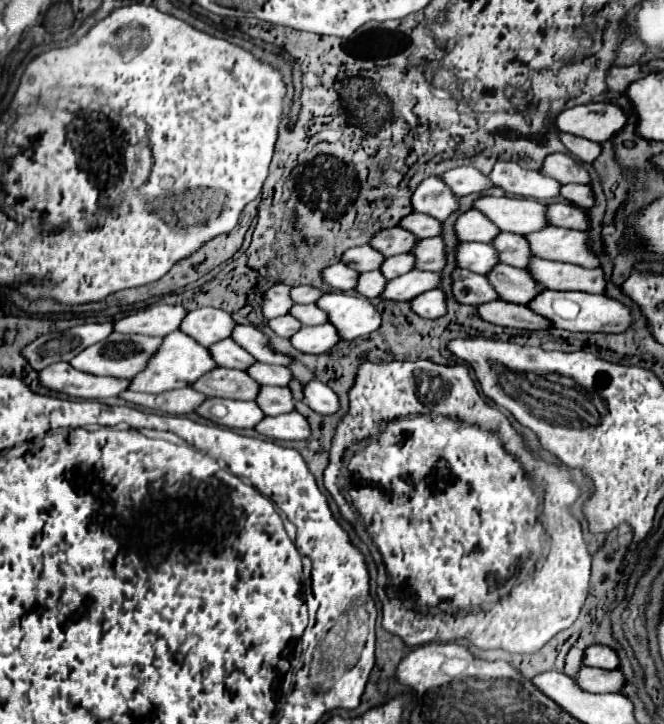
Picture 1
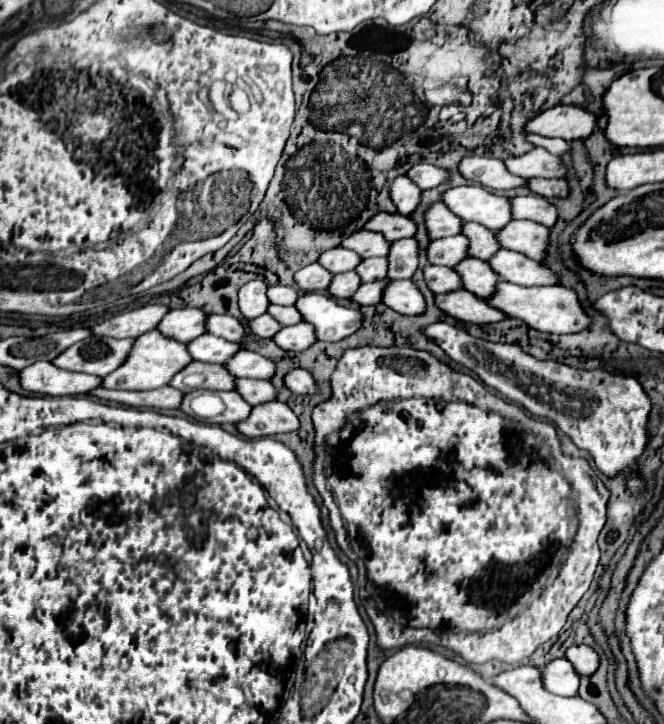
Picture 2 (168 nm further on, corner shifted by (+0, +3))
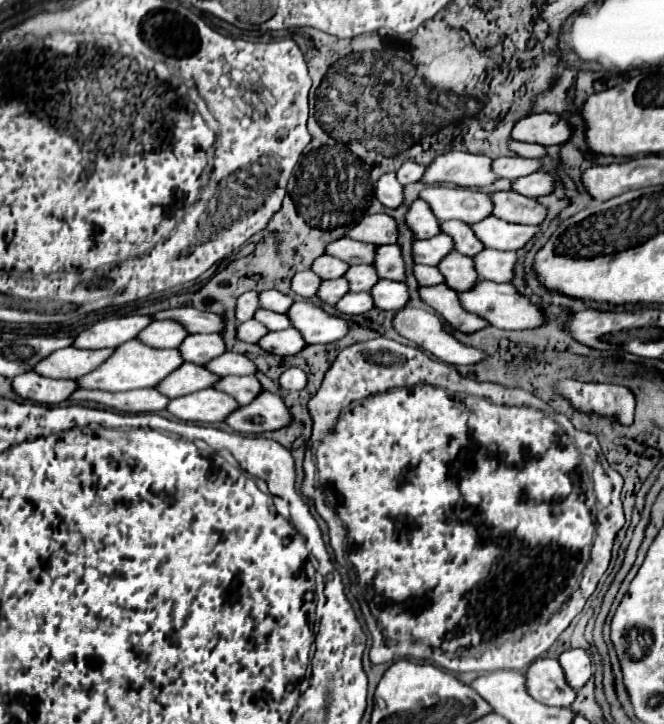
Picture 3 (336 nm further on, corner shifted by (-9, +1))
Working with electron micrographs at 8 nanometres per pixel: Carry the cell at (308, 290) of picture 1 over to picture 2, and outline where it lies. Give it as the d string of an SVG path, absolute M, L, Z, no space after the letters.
M269 286L267 288L267 298L271 300L271 304L279 304L279 306L293 306L295 300L299 298L295 288L289 286Z

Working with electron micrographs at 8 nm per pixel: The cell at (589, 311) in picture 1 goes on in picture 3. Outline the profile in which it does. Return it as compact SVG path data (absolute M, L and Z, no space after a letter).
M480 280L472 290L460 294L460 302L468 312L480 314L492 326L502 328L502 330L532 330L548 322L544 310L536 306L530 298L520 294L512 284L496 284L490 280Z

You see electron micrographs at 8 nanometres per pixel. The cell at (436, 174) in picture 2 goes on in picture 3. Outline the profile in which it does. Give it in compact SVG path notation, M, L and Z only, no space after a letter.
M404 162L402 168L396 172L400 184L414 184L414 182L420 182L420 178L424 176L424 170L426 166L422 164L416 164L416 162Z

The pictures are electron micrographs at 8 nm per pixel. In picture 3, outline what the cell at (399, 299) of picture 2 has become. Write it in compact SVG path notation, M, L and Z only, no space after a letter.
M380 280L374 288L372 288L372 298L374 298L374 306L380 310L392 310L398 312L402 308L406 308L410 294L408 294L408 286L404 282L392 282L392 280Z

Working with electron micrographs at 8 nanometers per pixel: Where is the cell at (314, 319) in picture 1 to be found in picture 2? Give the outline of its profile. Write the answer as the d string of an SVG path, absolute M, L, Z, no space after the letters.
M269 306L267 314L271 314L281 326L291 326L303 320L299 312L295 312L295 306Z

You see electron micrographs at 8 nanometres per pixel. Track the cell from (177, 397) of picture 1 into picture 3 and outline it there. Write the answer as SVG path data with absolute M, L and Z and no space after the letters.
M156 388L152 390L128 390L124 394L112 394L104 390L76 390L72 400L86 400L86 402L96 402L106 408L120 410L121 414L155 413L168 419L175 419L167 412L166 407L170 398L160 394Z

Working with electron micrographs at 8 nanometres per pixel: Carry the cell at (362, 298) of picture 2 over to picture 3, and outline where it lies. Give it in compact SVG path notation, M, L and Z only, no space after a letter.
M348 292L338 304L336 308L342 312L342 314L348 314L348 316L358 316L358 314L366 314L374 308L374 302L372 302L372 294L368 292L360 292L360 294L352 294Z

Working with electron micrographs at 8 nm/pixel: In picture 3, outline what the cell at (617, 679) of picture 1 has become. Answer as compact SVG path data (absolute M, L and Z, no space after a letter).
M540 658L528 668L526 688L534 700L548 706L570 706L576 700L576 690L564 682L560 662L552 658Z

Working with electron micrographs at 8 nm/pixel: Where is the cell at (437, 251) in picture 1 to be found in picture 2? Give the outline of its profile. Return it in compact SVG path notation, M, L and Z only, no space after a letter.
M403 238L391 242L389 248L389 270L387 278L411 278L417 270L417 240L415 238Z

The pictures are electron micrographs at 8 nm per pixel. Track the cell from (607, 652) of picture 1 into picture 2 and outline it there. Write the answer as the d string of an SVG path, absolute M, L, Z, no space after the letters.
M579 644L579 646L571 646L565 652L565 658L573 664L575 672L579 676L591 676L597 668L599 668L599 656L593 648Z

